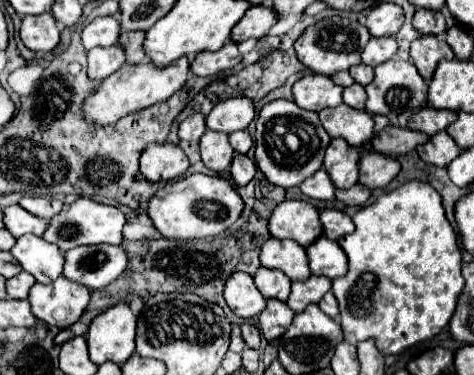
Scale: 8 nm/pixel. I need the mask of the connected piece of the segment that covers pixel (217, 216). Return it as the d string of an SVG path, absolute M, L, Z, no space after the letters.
M192 174L178 182L168 182L160 192L156 192L148 204L148 214L156 230L164 238L174 240L202 240L226 232L242 214L244 202L236 188L220 178L206 174Z

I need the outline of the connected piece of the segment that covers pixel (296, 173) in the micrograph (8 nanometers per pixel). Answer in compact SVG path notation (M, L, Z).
M274 100L262 106L256 120L256 164L270 184L280 188L292 188L302 184L308 176L318 172L324 162L324 150L330 144L330 136L316 112L302 110L296 102Z

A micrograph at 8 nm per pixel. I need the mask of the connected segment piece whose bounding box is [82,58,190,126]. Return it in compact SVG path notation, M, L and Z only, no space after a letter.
M180 58L174 64L168 64L168 68L154 68L150 62L148 64L124 64L118 72L102 80L96 86L96 92L92 92L92 96L84 100L82 104L84 120L88 120L88 124L110 126L132 112L140 112L152 104L164 102L184 86L188 70L190 70L188 58Z

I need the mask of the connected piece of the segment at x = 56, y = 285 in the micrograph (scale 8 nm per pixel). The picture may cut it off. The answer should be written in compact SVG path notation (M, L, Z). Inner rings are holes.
M64 276L46 286L34 284L28 294L32 314L40 322L56 328L72 326L82 316L88 300L90 290Z

